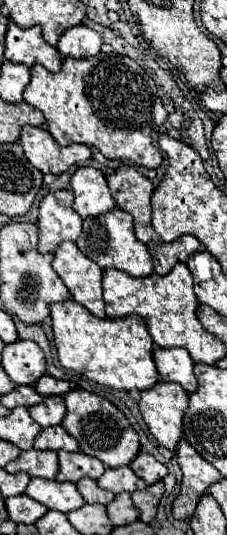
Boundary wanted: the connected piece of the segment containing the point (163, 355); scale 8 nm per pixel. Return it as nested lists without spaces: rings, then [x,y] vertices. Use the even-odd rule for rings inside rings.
[[[154,349],[154,363],[160,373],[162,381],[180,383],[188,393],[196,391],[196,377],[194,377],[194,361],[186,349]]]

